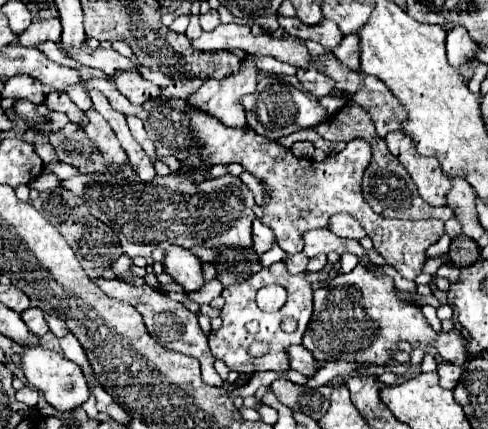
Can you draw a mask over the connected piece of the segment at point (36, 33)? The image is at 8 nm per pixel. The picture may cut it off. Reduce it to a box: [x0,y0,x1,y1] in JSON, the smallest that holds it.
[18,18,62,46]

